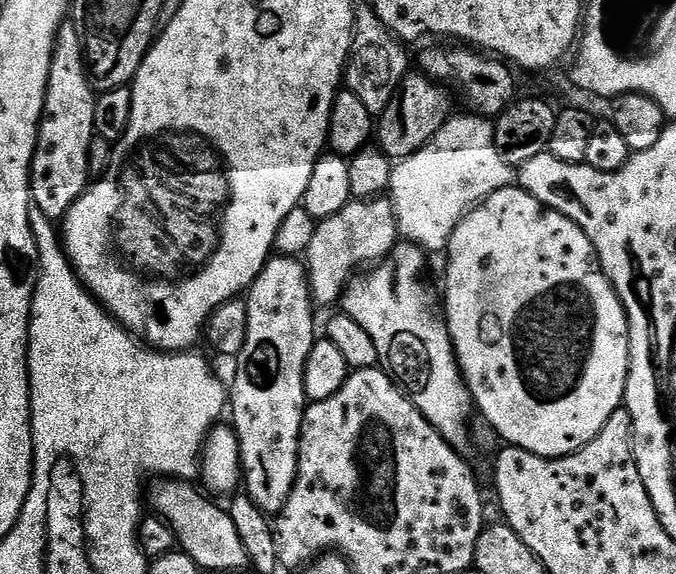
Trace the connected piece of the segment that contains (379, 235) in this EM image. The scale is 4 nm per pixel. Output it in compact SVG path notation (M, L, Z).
M388 198L351 199L341 212L319 221L310 241L310 250L306 253L308 284L312 287L313 301L317 305L332 304L335 300L337 303L357 273L387 258L400 239L396 215Z

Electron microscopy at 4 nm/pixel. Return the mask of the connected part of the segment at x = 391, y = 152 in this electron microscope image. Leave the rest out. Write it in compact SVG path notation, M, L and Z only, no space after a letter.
M409 74L404 77L396 99L379 113L378 123L374 128L374 136L381 152L388 155L389 160L399 162L417 155L419 148L433 143L438 130L453 115L452 100L448 97L449 89L437 81L429 80L423 74Z

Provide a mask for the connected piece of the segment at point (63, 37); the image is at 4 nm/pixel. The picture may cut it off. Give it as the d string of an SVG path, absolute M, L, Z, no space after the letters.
M65 22L56 32L56 49L52 51L48 93L44 99L44 119L40 121L40 133L32 159L32 203L46 218L54 222L63 221L70 206L88 189L88 155L92 152L92 140L96 136L94 110L98 93L92 86L88 65L84 59L84 42L81 29L75 23Z

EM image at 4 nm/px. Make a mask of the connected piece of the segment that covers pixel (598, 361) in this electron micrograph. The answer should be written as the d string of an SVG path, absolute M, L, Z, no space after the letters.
M509 186L498 190L494 194L490 194L490 198L486 198L477 204L472 211L467 212L462 218L462 222L458 222L458 226L454 230L454 234L450 238L446 249L446 257L448 256L448 269L444 272L444 312L443 319L448 326L448 336L452 340L452 350L456 354L456 362L460 366L461 372L464 373L464 384L468 387L468 392L472 396L472 403L477 413L484 415L484 420L489 429L497 437L504 439L505 445L521 448L530 454L538 454L547 460L556 460L559 456L569 456L574 454L580 448L584 448L592 441L601 430L606 426L606 422L610 418L610 414L614 414L614 410L624 404L624 391L628 385L628 315L624 313L624 303L618 298L618 294L612 289L612 283L608 281L608 276L600 268L600 261L596 259L596 251L590 242L590 238L586 238L586 234L574 222L570 222L570 218L566 218L561 212L555 212L553 208L546 207L542 202L538 202L538 198L534 198L526 190L522 190L519 186Z

